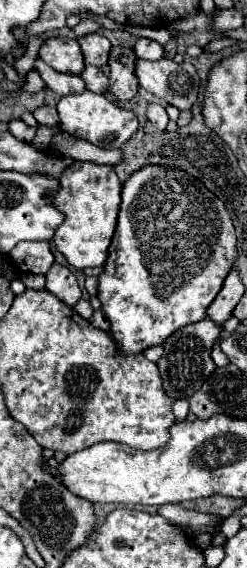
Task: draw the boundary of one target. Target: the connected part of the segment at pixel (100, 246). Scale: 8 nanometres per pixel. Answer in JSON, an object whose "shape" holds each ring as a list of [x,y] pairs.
{"shape":[[[76,161],[62,173],[58,181],[60,187],[52,195],[52,201],[54,207],[64,213],[64,221],[52,237],[56,249],[64,253],[68,263],[76,269],[102,267],[108,257],[108,245],[116,231],[116,219],[120,211],[122,183],[114,173],[114,167]]]}

